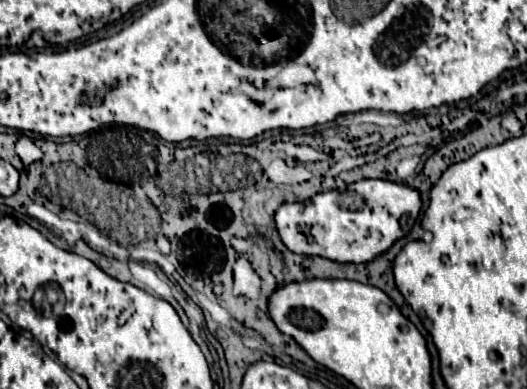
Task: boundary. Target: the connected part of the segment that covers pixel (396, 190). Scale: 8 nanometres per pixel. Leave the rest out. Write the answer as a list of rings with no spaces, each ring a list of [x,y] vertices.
[[[362,179],[344,191],[316,193],[302,203],[284,203],[274,213],[282,243],[298,255],[318,255],[340,263],[366,263],[412,229],[422,207],[418,191],[384,179]]]

